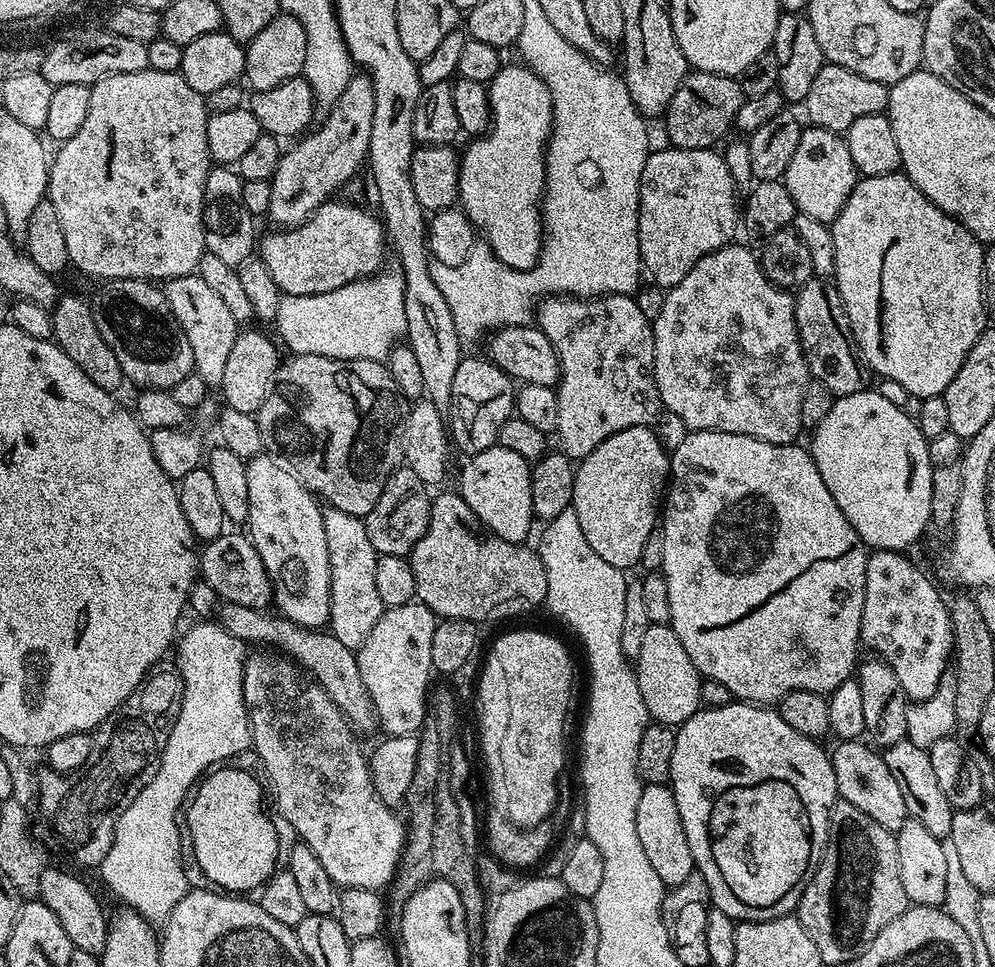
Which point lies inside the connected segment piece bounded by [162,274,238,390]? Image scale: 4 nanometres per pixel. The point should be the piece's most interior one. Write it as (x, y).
(209, 327)

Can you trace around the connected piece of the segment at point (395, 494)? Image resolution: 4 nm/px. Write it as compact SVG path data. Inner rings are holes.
M401 466L386 478L386 486L382 486L382 494L378 502L374 502L374 510L363 517L366 534L370 534L370 546L380 556L407 557L414 550L414 546L426 534L432 517L432 501L434 499L429 485L414 474L407 466Z

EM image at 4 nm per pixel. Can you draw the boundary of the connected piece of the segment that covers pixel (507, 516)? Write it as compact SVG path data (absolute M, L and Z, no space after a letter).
M494 447L490 450L482 450L482 454L474 454L463 461L464 469L460 472L460 488L458 494L474 510L474 514L483 522L500 540L519 544L527 541L528 531L534 525L532 515L532 503L530 502L530 478L532 470L529 461L522 458L522 454L514 454L514 450L506 450L502 447Z

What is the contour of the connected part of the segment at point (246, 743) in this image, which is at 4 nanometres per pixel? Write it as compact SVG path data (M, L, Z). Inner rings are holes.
M196 623L198 624L185 636L183 633L179 637L178 647L175 649L176 656L180 659L178 671L184 683L184 693L160 765L154 778L150 778L150 782L142 786L138 798L134 798L134 802L126 806L122 818L118 818L110 854L106 854L98 869L98 875L104 879L105 886L121 900L119 903L131 908L149 922L167 920L170 910L174 910L174 906L178 906L178 902L190 890L179 858L178 827L174 822L178 809L185 807L190 793L198 783L198 778L203 777L213 766L231 761L228 760L231 756L249 751L252 743L252 728L248 725L248 704L244 700L246 645L243 640L227 635L224 629L215 623Z

